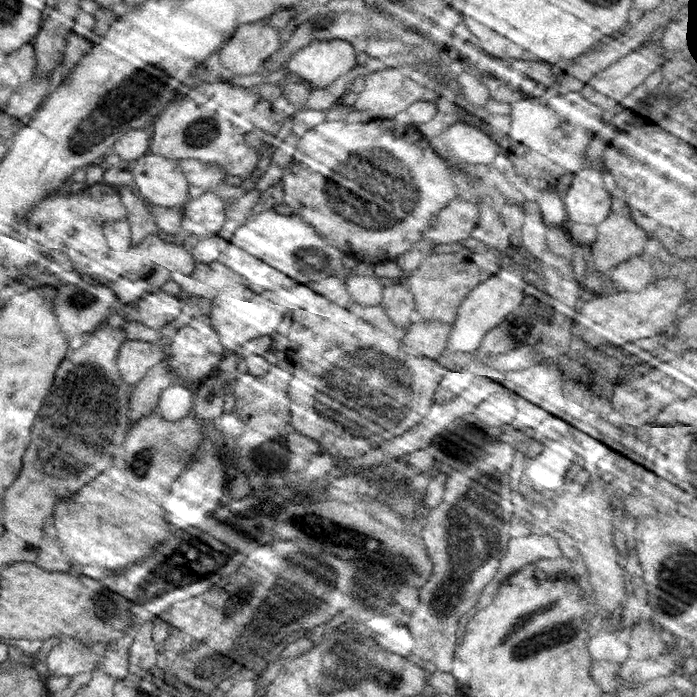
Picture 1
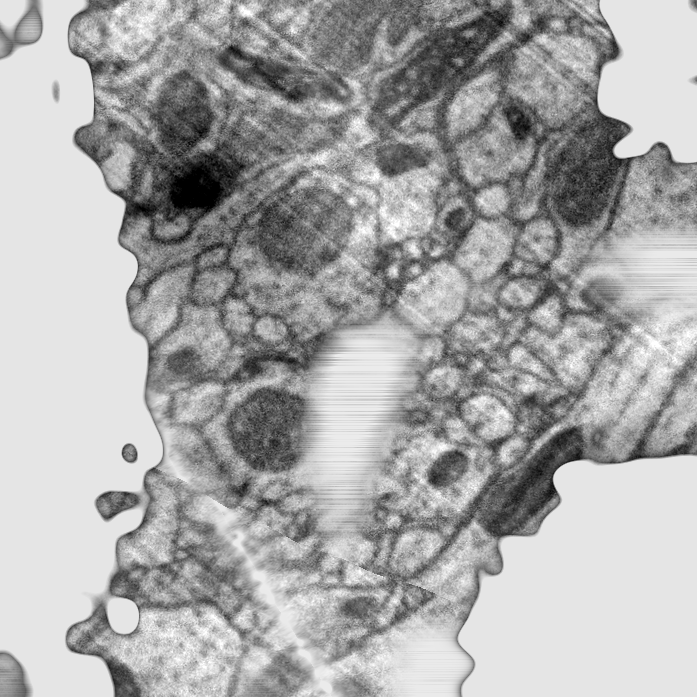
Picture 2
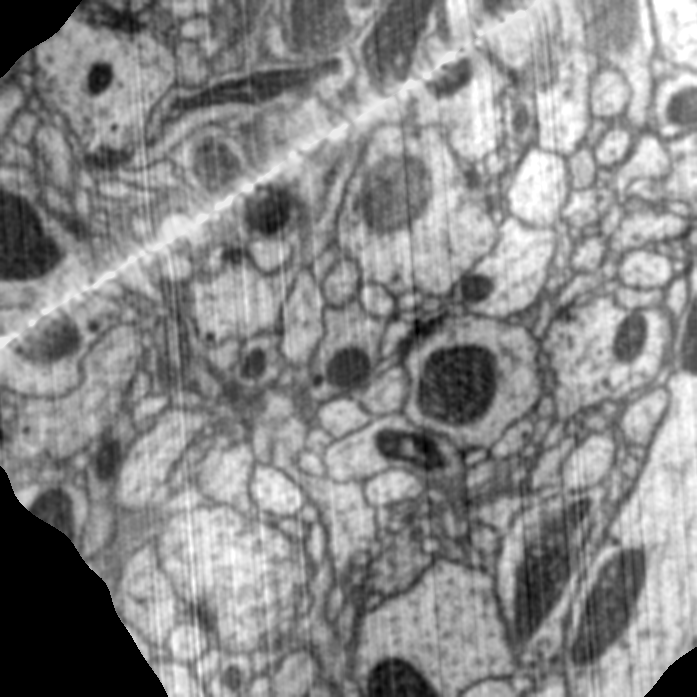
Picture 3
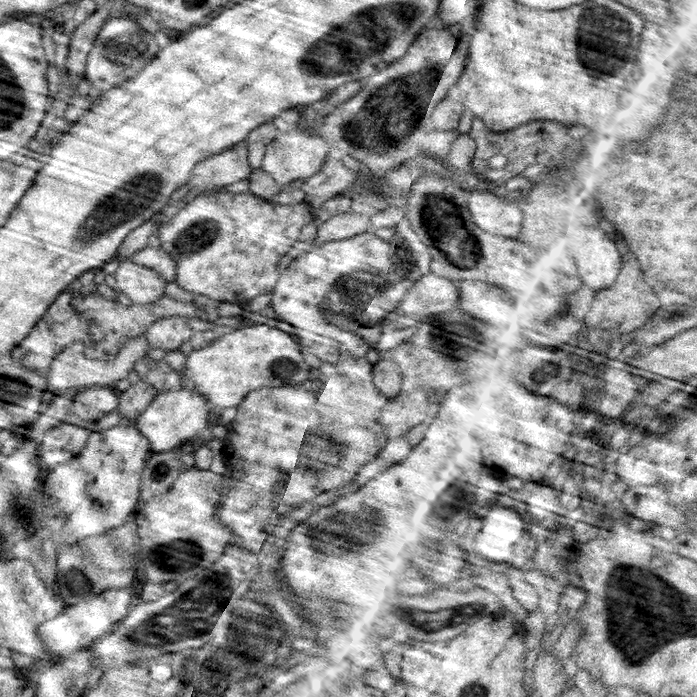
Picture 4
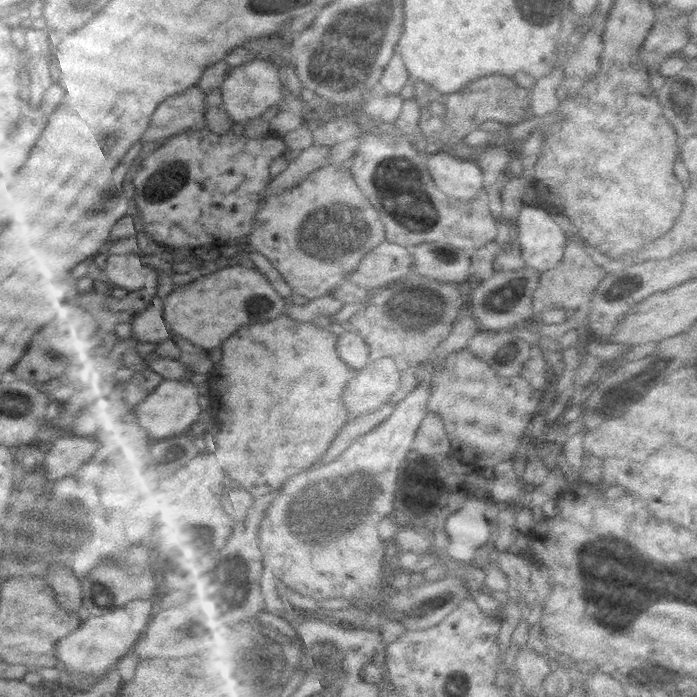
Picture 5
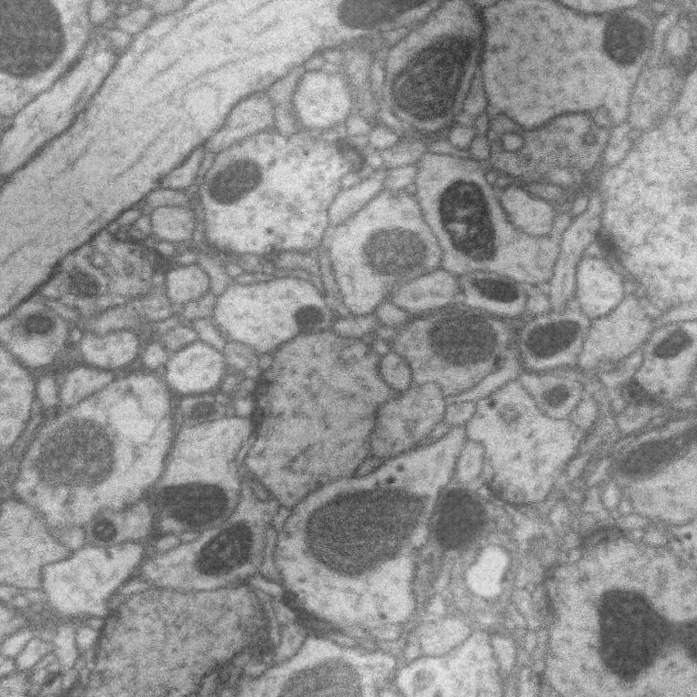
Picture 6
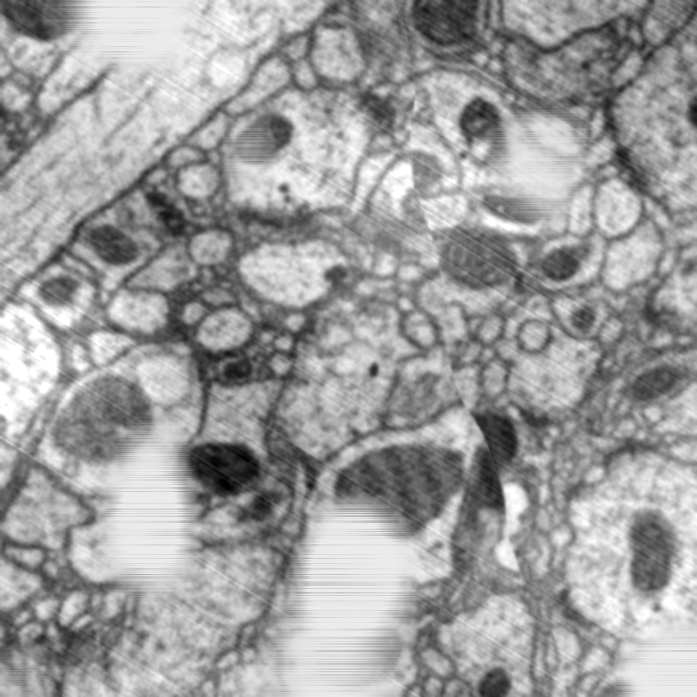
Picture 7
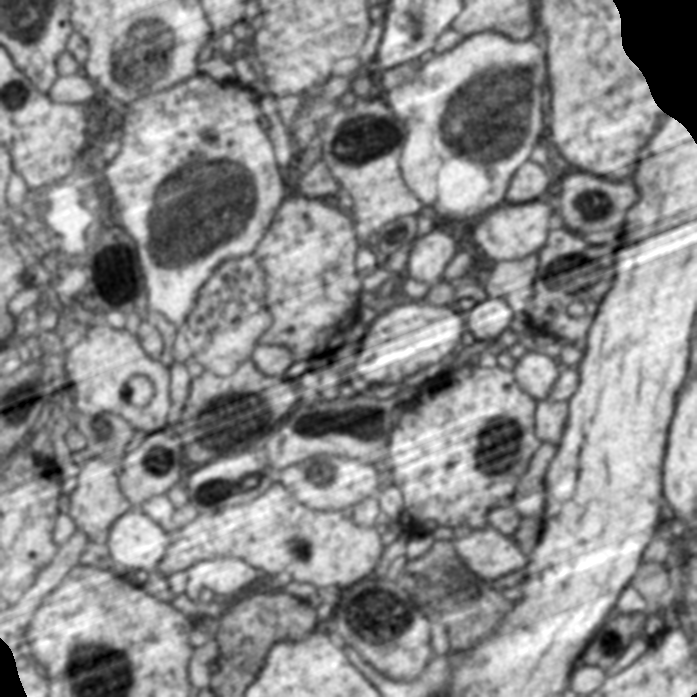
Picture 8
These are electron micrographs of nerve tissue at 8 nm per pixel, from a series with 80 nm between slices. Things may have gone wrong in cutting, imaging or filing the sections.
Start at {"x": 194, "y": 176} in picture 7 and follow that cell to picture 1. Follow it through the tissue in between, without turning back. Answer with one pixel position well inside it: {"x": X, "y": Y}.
{"x": 161, "y": 182}

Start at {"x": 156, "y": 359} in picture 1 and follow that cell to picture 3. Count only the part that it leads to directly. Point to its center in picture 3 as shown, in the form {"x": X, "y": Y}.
{"x": 609, "y": 93}

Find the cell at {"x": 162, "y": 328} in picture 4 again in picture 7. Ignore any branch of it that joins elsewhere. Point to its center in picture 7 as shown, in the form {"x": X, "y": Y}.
{"x": 214, "y": 246}

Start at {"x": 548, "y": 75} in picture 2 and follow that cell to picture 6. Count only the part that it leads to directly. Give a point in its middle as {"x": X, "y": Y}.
{"x": 21, "y": 545}

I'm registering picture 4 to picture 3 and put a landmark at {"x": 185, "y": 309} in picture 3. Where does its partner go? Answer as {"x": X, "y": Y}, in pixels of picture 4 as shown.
{"x": 567, "y": 457}

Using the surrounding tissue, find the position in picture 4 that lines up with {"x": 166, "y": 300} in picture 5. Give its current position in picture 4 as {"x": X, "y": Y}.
{"x": 185, "y": 355}

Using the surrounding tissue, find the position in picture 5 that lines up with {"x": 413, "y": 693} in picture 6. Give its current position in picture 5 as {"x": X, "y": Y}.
{"x": 403, "y": 668}

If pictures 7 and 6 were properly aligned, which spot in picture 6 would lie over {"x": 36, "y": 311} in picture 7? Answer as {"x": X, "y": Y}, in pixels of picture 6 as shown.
{"x": 4, "y": 348}

